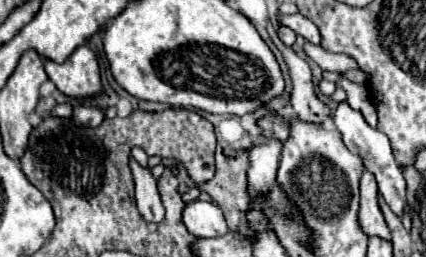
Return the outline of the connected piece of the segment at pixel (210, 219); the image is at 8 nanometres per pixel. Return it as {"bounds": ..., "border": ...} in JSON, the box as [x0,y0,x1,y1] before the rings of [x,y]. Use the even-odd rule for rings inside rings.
{"bounds":[184,201,228,237],"border":[[[192,201],[184,209],[184,225],[194,237],[220,237],[228,233],[226,219],[216,203]]]}

